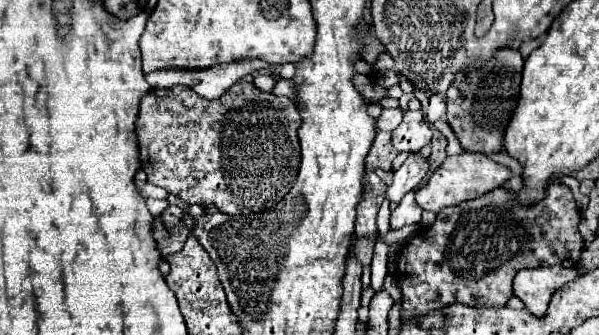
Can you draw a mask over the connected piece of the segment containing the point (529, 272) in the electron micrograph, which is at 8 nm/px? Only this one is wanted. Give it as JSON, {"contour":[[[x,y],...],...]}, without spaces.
{"contour":[[[561,265],[545,269],[521,269],[515,275],[513,291],[515,297],[519,297],[533,315],[543,317],[547,313],[547,305],[553,291],[557,291],[559,285],[575,277],[577,277],[575,269],[565,269]]]}

